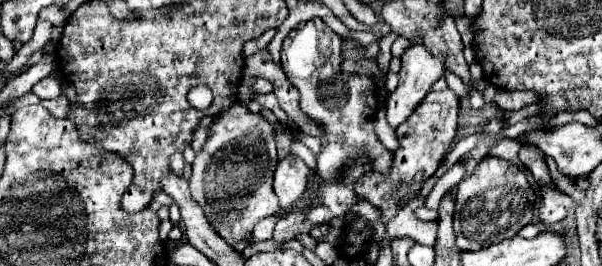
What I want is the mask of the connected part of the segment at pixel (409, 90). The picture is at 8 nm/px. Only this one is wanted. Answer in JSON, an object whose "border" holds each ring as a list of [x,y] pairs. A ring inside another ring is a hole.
{"border":[[[421,43],[417,45],[411,45],[403,57],[401,57],[403,65],[401,65],[401,71],[399,71],[399,85],[393,93],[389,93],[387,97],[387,123],[391,125],[391,129],[397,129],[415,109],[417,105],[425,99],[425,95],[431,91],[431,85],[443,75],[443,61],[445,61],[445,55],[431,55]]]}

